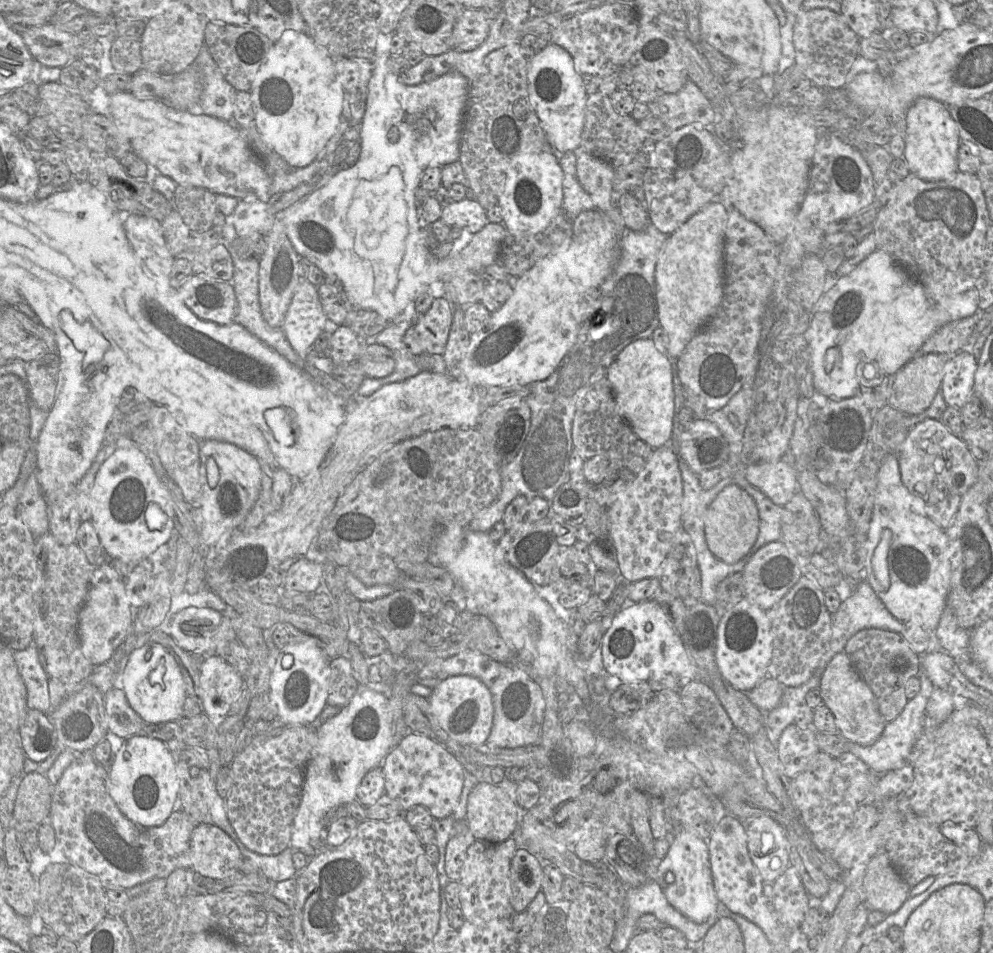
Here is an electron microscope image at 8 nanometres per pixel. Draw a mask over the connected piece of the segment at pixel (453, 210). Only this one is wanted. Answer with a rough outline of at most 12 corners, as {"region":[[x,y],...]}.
{"region":[[467,197],[443,207],[441,219],[472,234],[489,222]]}

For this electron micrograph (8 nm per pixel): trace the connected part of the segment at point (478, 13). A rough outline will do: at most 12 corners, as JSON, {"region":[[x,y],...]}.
{"region":[[465,8],[455,24],[451,49],[472,51],[487,38],[491,20]]}

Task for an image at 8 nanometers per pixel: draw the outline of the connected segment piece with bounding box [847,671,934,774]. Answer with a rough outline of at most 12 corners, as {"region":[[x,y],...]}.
{"region":[[922,671],[919,692],[886,723],[875,743],[847,742],[873,773],[912,762],[934,689]]}

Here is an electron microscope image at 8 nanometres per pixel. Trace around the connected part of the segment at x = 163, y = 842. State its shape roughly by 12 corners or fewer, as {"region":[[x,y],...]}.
{"region":[[79,754],[48,821],[67,860],[105,890],[191,870],[197,824],[130,821],[108,768]]}

